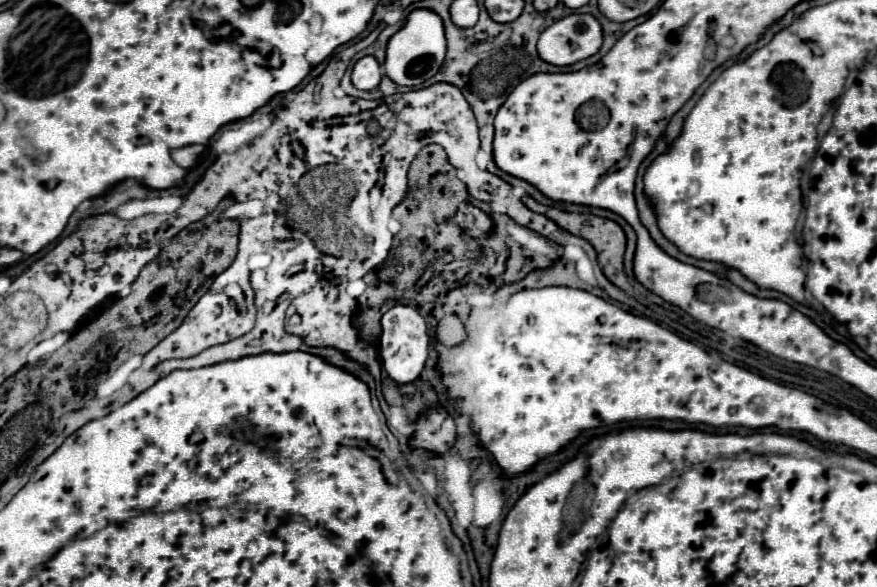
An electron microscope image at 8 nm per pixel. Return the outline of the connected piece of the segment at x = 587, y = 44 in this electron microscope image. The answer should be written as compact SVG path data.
M590 13L568 15L550 25L538 41L542 61L566 67L598 53L602 45L602 27Z

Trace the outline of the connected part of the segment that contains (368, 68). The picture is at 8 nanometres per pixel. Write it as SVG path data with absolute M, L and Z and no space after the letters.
M362 57L354 69L352 69L352 83L356 89L362 91L372 91L380 85L382 79L382 69L374 57Z

